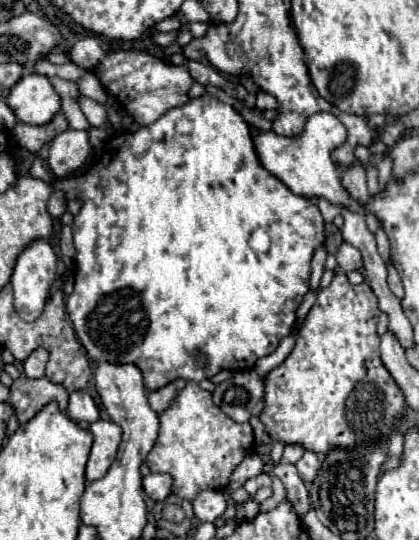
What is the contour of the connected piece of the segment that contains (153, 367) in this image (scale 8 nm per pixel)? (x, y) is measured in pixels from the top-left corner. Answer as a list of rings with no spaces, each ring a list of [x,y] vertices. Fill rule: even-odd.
[[[205,94],[201,98],[193,98],[185,106],[171,108],[169,112],[165,112],[151,126],[139,128],[133,134],[125,134],[125,136],[121,136],[121,140],[113,140],[109,144],[107,156],[99,164],[89,168],[83,176],[55,180],[53,186],[61,188],[65,192],[67,200],[75,200],[75,198],[83,200],[83,208],[73,220],[73,241],[75,250],[77,250],[77,276],[75,276],[75,288],[73,288],[71,296],[67,298],[67,312],[73,320],[77,338],[85,346],[91,360],[109,362],[109,364],[135,364],[145,378],[145,388],[149,392],[153,392],[153,390],[167,386],[169,382],[173,382],[177,378],[201,382],[205,378],[215,376],[219,370],[237,370],[237,372],[251,370],[259,358],[273,354],[277,350],[281,338],[293,330],[293,324],[297,318],[295,312],[297,312],[299,304],[303,302],[303,296],[309,290],[311,258],[313,258],[315,250],[325,240],[321,212],[313,200],[299,196],[299,194],[293,194],[287,186],[283,186],[281,180],[277,180],[273,174],[269,174],[261,166],[261,162],[257,160],[257,154],[255,154],[249,124],[243,120],[243,116],[233,106],[219,102],[211,94]],[[161,206],[173,206],[171,216],[161,214]],[[155,216],[169,216],[169,218],[161,218],[161,222],[165,222],[167,226],[169,224],[177,226],[177,234],[183,232],[185,236],[171,238],[171,230],[169,230],[169,236],[167,236],[167,230],[165,230],[165,234],[163,232],[157,234],[155,232]],[[255,228],[263,228],[271,236],[271,250],[265,254],[257,254],[249,248],[249,236]],[[191,232],[193,232],[193,240],[189,240],[189,246],[185,246],[185,238],[187,236],[191,238]]]

